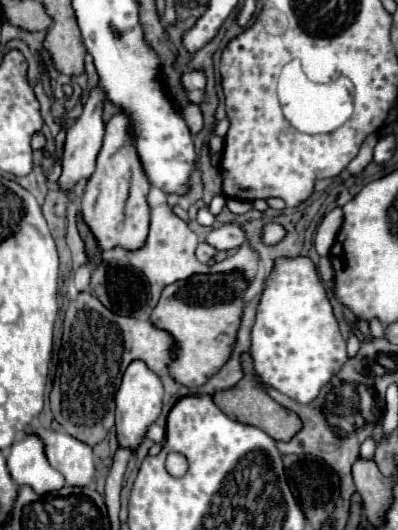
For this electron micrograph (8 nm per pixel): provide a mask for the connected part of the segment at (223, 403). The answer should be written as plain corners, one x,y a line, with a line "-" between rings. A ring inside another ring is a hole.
249,374
241,380
241,386
233,386
229,390
221,390
213,394
213,402
229,416
235,418
243,424
251,424
251,426
259,426
263,432
267,432
273,440
291,440
297,432
299,432
299,416
287,408
283,408
281,404
277,404
261,386
259,382

